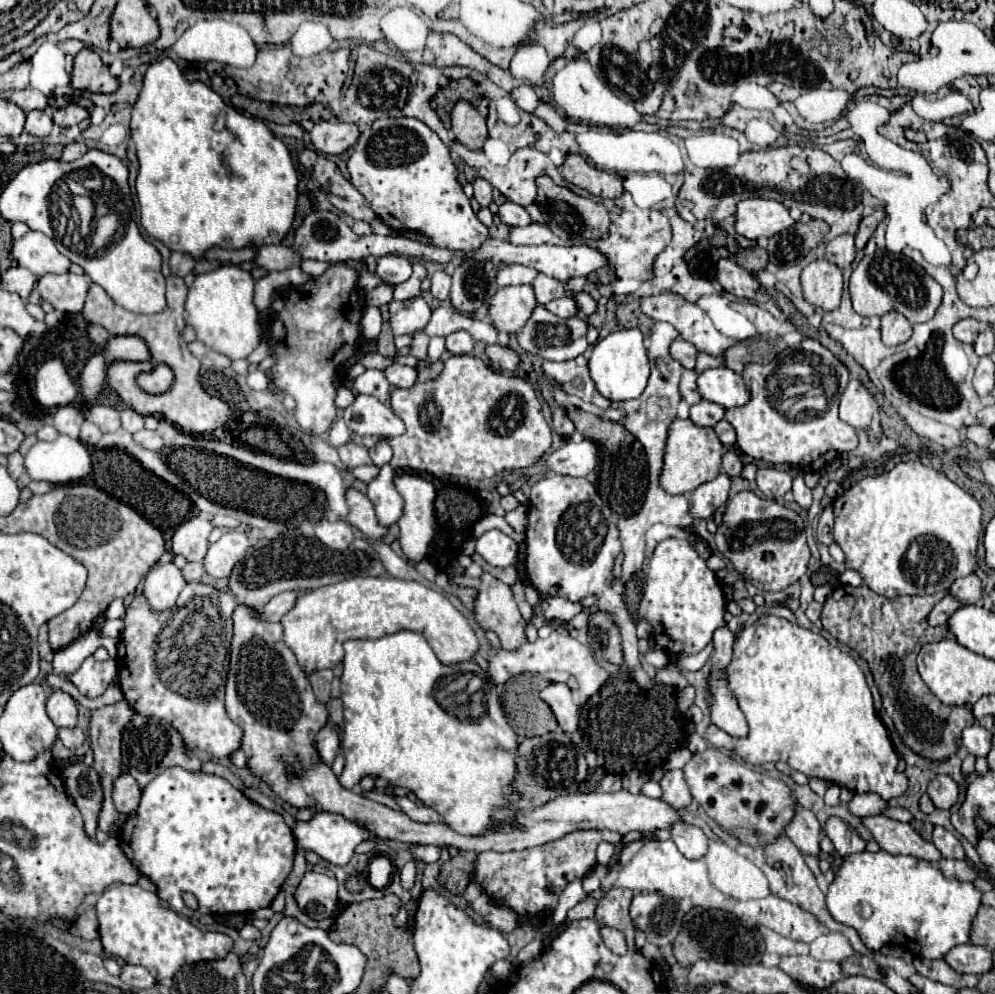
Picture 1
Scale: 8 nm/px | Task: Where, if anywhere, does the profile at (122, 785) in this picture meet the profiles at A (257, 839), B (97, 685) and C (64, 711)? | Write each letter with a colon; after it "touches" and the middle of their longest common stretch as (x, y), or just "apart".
A: touches (138, 804)
B: apart
C: apart

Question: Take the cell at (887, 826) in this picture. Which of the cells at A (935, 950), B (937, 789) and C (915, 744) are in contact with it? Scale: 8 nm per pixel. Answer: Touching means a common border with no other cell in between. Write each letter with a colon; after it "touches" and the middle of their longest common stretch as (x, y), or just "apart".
A: touches (907, 854)
B: apart
C: apart

